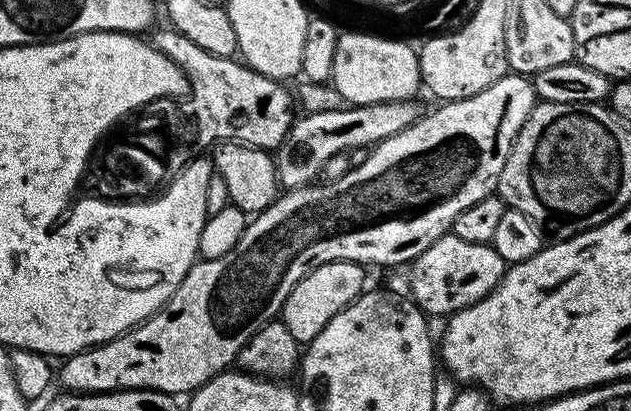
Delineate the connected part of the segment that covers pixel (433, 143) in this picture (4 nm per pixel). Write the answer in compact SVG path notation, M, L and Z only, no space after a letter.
M507 75L468 99L447 101L439 104L437 106L439 109L432 110L427 117L426 114L419 116L418 121L412 123L404 131L373 146L368 159L360 166L350 168L338 182L326 185L315 183L283 192L278 200L271 203L264 212L257 214L247 224L236 247L232 251L228 251L228 255L224 255L220 259L195 260L188 275L184 275L180 287L176 287L176 291L158 312L147 317L142 324L135 325L133 329L121 333L120 336L112 341L107 341L104 345L96 345L92 349L84 350L83 353L71 353L69 357L65 358L61 362L62 381L66 384L65 388L76 393L116 393L119 389L151 389L157 393L189 395L195 389L199 389L205 381L211 381L218 373L229 370L235 364L240 347L244 347L244 343L248 343L248 339L252 339L252 335L256 335L256 331L260 331L262 325L275 320L281 314L282 305L296 287L296 283L300 283L300 279L304 279L304 275L308 275L316 267L333 261L355 261L356 264L363 267L402 264L405 266L407 263L415 261L424 251L428 251L428 247L432 247L432 243L436 243L436 239L440 239L445 233L453 230L454 220L456 215L460 215L460 211L472 207L472 203L480 203L480 199L491 196L497 190L500 171L504 171L504 163L512 151L512 143L516 139L520 127L524 127L535 104L536 94L531 78L526 75Z

